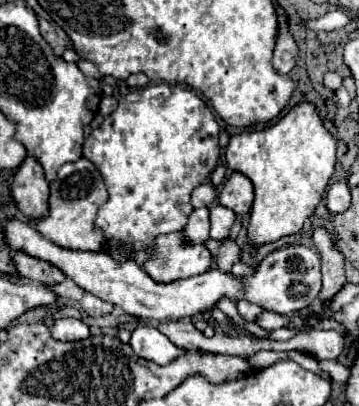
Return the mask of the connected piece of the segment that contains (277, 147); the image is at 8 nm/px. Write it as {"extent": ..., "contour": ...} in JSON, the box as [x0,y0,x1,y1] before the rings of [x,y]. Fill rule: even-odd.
{"extent":[226,103,336,245],"contour":[[[298,103],[274,125],[262,131],[244,131],[230,139],[226,163],[254,183],[254,205],[248,221],[248,239],[254,245],[272,243],[298,233],[316,209],[336,165],[336,139],[326,129],[316,105]]]}

